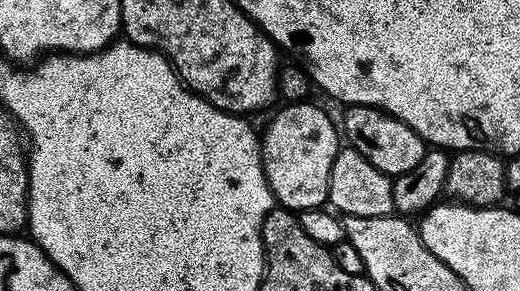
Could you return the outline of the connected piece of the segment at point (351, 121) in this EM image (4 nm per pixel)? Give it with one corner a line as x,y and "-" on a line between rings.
350,105
345,108
346,116
340,119
340,131
344,136
345,142
349,146
355,147
361,155
368,157
380,173
391,177
400,173
408,173
420,162
420,157
428,149
427,140
417,135
413,126
402,119
397,119
397,114
383,109
381,106
363,107
361,105

